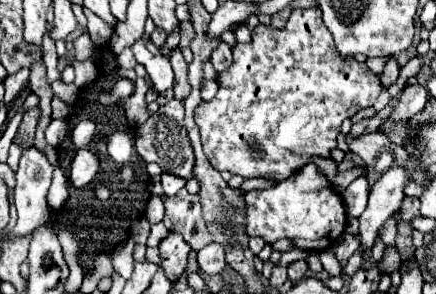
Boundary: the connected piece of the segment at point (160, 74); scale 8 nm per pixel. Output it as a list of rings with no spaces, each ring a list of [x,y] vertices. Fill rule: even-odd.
[[[141,38],[133,44],[133,52],[135,52],[137,62],[145,66],[145,70],[149,74],[149,82],[157,92],[165,92],[173,86],[171,62],[165,56],[153,56],[145,46],[145,38]]]

